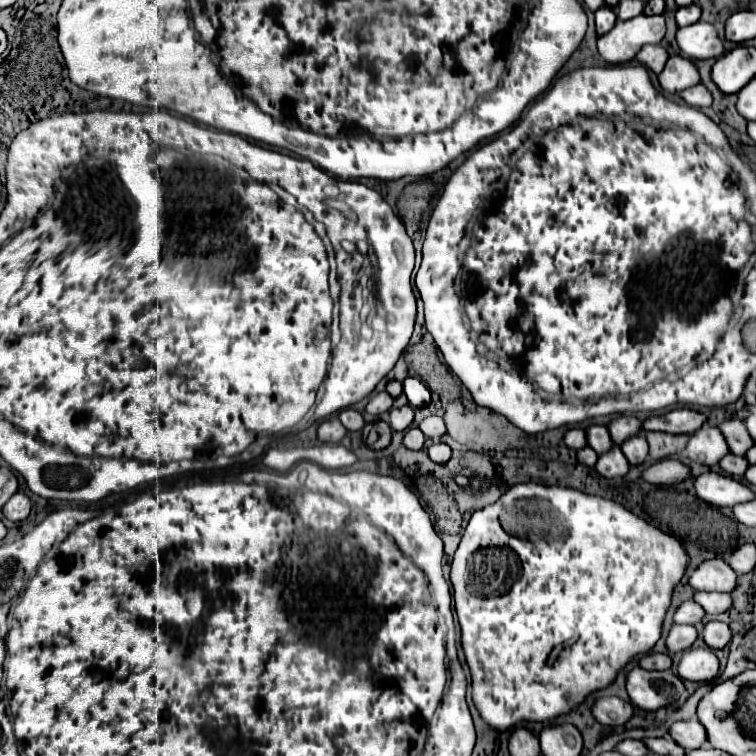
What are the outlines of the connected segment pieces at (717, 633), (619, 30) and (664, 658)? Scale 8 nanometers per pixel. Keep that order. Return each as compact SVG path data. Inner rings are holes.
M714 620L714 622L708 622L708 624L704 626L702 638L704 638L704 642L706 642L712 650L722 650L722 648L730 642L732 630L728 628L728 624Z
M644 16L630 18L626 22L618 20L616 26L598 38L598 52L610 64L630 62L638 50L646 44L658 44L666 34L664 16Z
M646 654L640 660L640 666L646 670L668 670L672 668L672 658L668 654Z

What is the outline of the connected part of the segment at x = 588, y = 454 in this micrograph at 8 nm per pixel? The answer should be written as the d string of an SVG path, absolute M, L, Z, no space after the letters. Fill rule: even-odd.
M586 446L586 448L578 450L578 460L580 460L580 464L584 464L584 466L594 466L596 460L598 460L598 454L596 454L590 446Z

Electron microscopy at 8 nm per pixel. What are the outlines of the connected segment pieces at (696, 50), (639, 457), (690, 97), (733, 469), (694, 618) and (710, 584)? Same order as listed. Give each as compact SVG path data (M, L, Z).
M702 20L692 26L680 28L676 34L676 40L680 50L692 60L720 58L724 54L724 46L722 46L722 40L718 38L716 28Z
M632 436L632 438L626 440L620 448L622 448L624 456L628 458L628 462L630 462L632 466L642 464L642 462L646 460L646 456L648 456L648 442L646 442L646 438L642 438L642 436Z
M696 84L692 88L686 88L684 92L680 92L680 96L684 98L686 104L702 108L702 106L712 106L712 94L704 84Z
M728 454L728 456L724 456L722 460L720 460L720 466L722 466L722 470L726 472L726 474L730 474L730 476L736 476L736 478L742 478L744 476L744 472L748 470L748 462L746 462L746 458L744 456L736 456L736 454Z
M684 602L678 610L676 610L676 614L674 614L674 622L676 624L698 624L698 622L702 622L702 618L706 616L706 612L702 610L702 606L698 606L696 602Z
M720 558L706 560L690 572L690 586L704 592L732 592L738 586L738 574Z

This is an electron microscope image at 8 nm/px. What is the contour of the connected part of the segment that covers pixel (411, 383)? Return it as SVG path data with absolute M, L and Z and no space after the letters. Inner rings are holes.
M406 378L404 382L404 394L408 396L408 404L414 408L422 408L430 402L430 390L426 388L426 384L418 378Z

